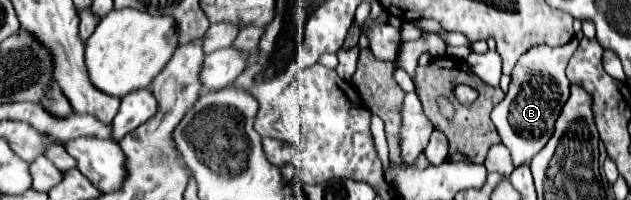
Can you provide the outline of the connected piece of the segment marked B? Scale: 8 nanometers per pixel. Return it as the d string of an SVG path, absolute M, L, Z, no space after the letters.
M573 37L567 45L561 47L533 47L515 65L509 91L491 113L501 141L511 151L513 163L529 161L533 155L537 155L539 149L543 149L547 139L553 135L553 125L569 97L569 79L565 75L565 67L571 55L575 53L577 45L579 39Z

